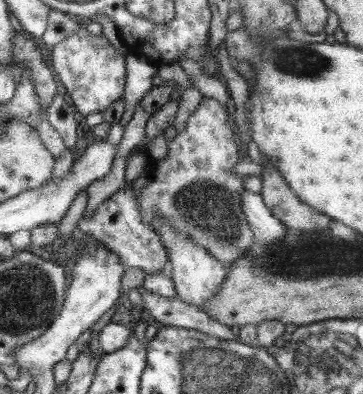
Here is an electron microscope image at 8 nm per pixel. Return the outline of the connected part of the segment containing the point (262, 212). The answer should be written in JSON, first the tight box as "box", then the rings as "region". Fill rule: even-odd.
{"box":[241,188,287,244],"region":[[[244,188],[241,198],[242,209],[249,226],[253,229],[254,240],[268,244],[276,242],[285,235],[287,227],[269,211],[269,208],[266,208],[261,193],[256,194]]]}

